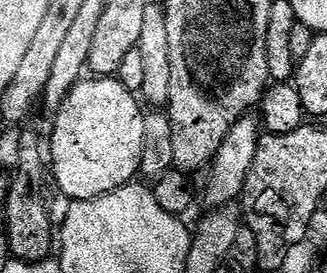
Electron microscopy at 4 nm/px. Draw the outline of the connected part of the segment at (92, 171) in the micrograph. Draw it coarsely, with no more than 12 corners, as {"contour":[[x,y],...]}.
{"contour":[[115,77],[54,116],[50,175],[68,201],[137,178],[145,112]]}

